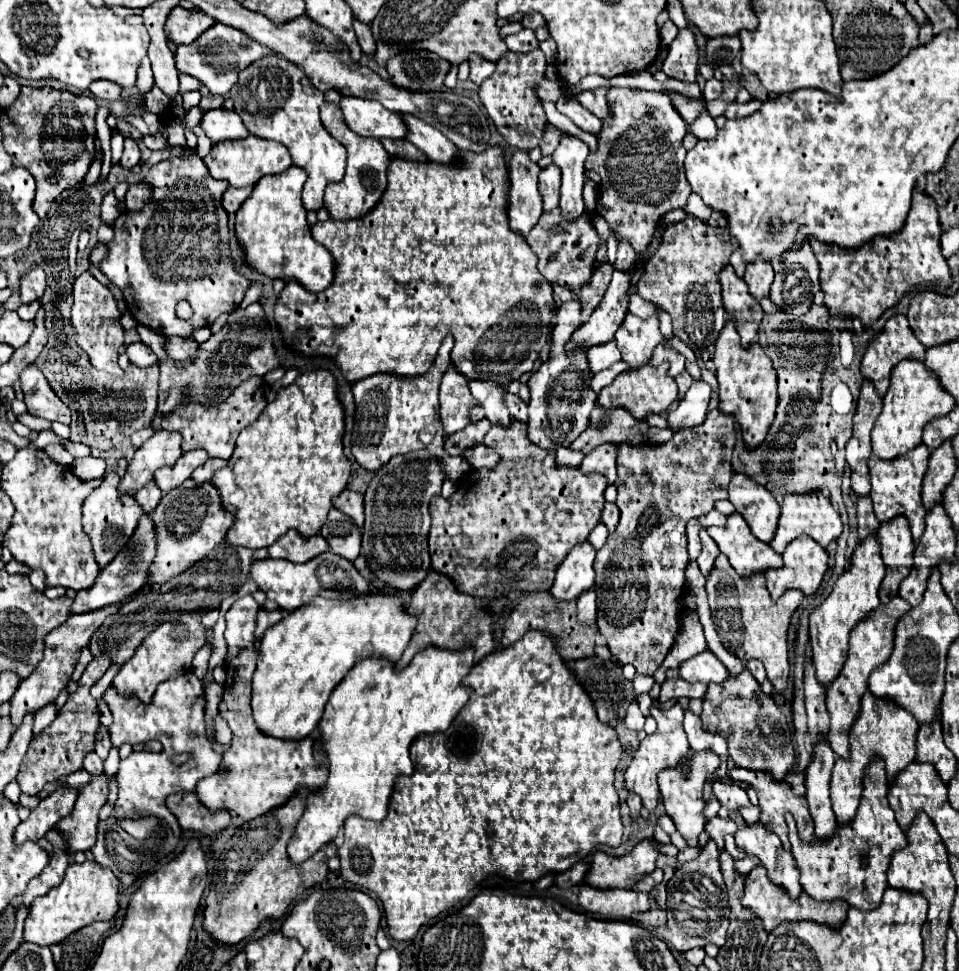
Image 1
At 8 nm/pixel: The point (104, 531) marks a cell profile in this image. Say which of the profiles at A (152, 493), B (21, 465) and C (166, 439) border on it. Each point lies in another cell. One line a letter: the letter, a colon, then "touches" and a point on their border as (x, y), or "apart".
A: touches (138, 503)
B: touches (85, 530)
C: touches (124, 491)

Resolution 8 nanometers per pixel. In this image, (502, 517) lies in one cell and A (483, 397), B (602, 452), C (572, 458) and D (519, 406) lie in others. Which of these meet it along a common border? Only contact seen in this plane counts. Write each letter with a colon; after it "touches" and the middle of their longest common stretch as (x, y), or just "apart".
A: touches (503, 426)
B: touches (596, 472)
C: touches (563, 464)
D: touches (518, 419)

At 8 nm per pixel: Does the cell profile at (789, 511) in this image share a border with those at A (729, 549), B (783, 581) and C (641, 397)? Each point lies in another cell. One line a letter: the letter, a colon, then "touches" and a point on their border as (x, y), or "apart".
A: touches (774, 549)
B: touches (810, 538)
C: apart

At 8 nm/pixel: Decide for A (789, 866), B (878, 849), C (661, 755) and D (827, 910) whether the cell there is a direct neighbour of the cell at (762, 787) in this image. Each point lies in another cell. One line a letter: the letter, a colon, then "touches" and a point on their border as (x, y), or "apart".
A: touches (775, 833)
B: touches (797, 829)
C: apart
D: apart

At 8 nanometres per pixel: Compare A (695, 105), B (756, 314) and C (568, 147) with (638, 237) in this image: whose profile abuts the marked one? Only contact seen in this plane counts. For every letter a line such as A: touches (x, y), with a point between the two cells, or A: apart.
A: touches (676, 109)
B: apart
C: touches (585, 160)

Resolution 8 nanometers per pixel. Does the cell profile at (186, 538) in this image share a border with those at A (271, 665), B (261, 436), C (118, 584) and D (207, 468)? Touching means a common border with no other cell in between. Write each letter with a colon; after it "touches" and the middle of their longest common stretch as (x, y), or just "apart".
A: apart
B: touches (224, 507)
C: touches (156, 546)
D: touches (197, 482)

